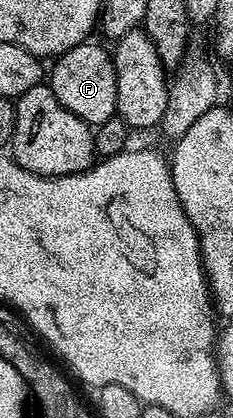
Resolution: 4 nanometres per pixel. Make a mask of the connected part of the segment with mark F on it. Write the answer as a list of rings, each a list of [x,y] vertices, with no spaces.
[[[86,42],[67,50],[52,61],[53,69],[47,72],[47,83],[55,98],[71,114],[83,118],[90,126],[107,122],[117,110],[117,79],[110,49],[100,48],[94,42]]]

